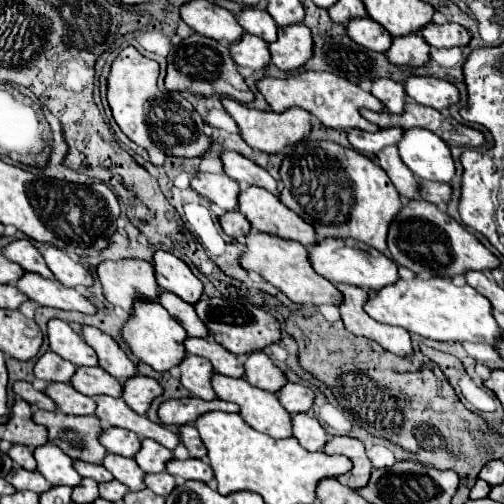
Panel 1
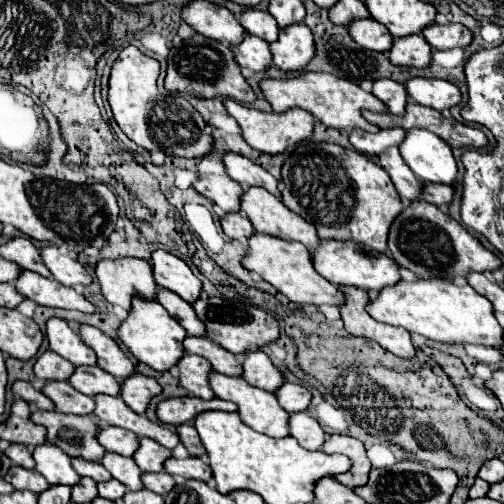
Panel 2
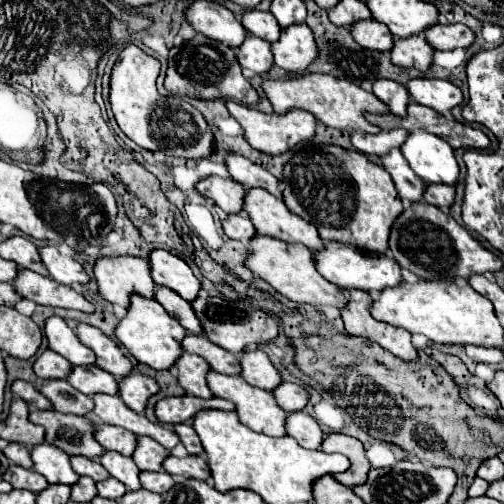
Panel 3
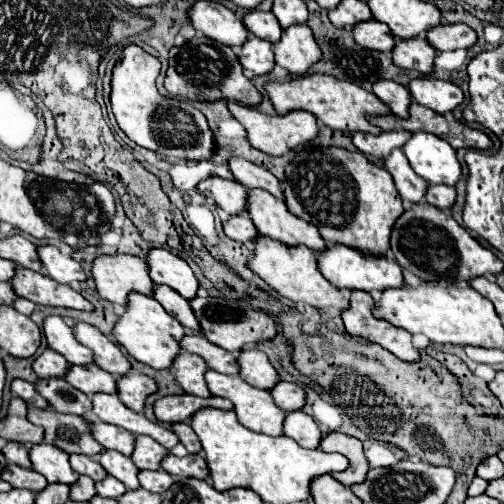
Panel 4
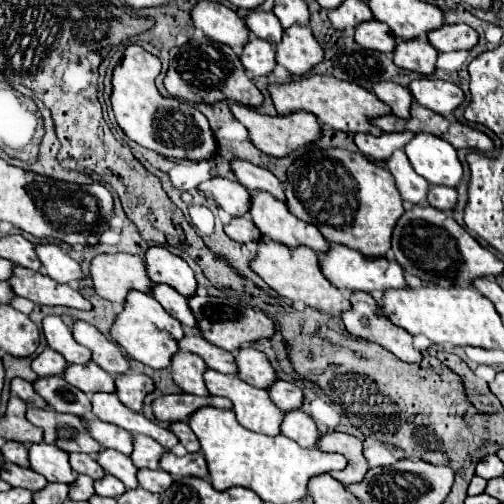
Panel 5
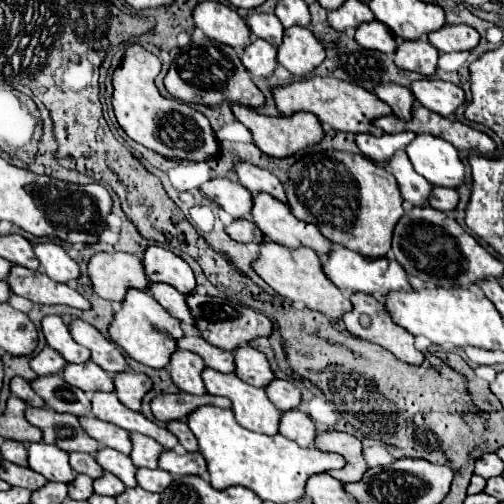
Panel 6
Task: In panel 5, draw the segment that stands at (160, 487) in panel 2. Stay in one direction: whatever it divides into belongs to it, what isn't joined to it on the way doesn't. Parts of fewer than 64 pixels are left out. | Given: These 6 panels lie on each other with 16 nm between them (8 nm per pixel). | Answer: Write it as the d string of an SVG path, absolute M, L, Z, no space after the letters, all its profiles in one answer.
M142 468L142 470L138 470L138 482L144 490L160 494L160 492L170 488L172 476L164 470L146 470L146 468Z

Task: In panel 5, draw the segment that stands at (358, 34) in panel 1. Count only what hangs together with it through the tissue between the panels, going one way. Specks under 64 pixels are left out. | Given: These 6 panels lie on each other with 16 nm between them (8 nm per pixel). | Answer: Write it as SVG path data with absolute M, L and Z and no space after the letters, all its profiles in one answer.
M368 20L364 24L358 24L354 28L354 40L362 48L378 50L378 52L392 52L396 46L396 40L390 28L378 20Z

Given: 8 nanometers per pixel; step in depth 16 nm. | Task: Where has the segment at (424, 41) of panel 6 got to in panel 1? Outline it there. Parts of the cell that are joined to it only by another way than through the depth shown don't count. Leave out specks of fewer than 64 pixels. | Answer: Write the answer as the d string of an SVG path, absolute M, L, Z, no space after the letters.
M410 32L408 36L392 38L392 46L386 50L386 56L392 64L402 64L402 66L424 66L430 58L428 54L428 44L418 32Z

